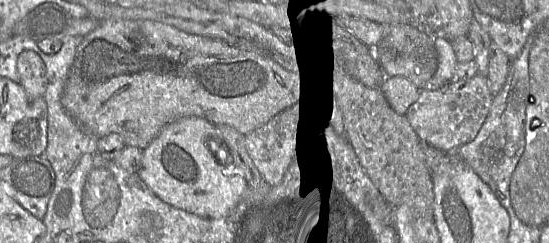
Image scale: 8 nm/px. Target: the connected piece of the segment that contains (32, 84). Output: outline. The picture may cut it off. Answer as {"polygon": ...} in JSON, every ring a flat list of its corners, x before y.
{"polygon":[[22,51,17,60,19,83,30,99,43,97,47,88,46,67,37,52]]}

